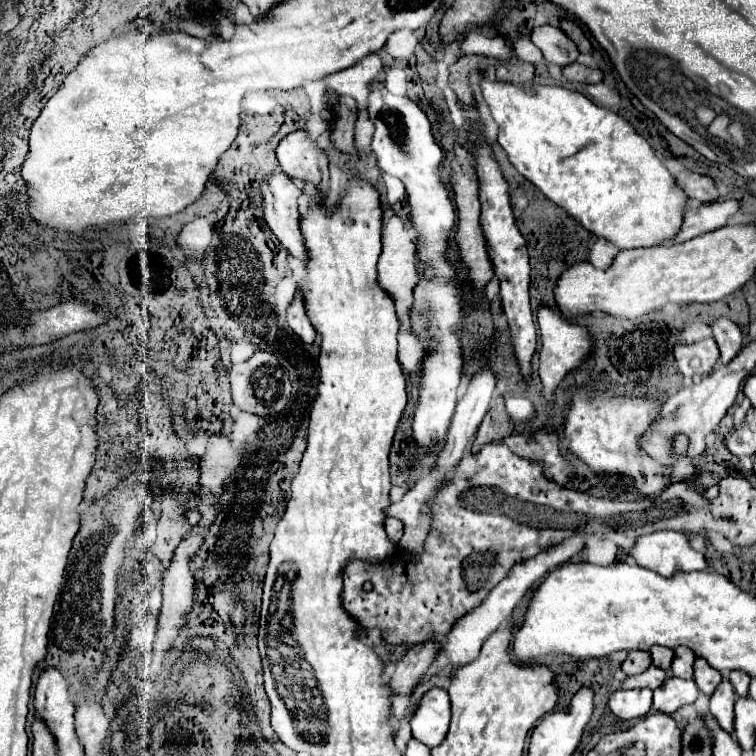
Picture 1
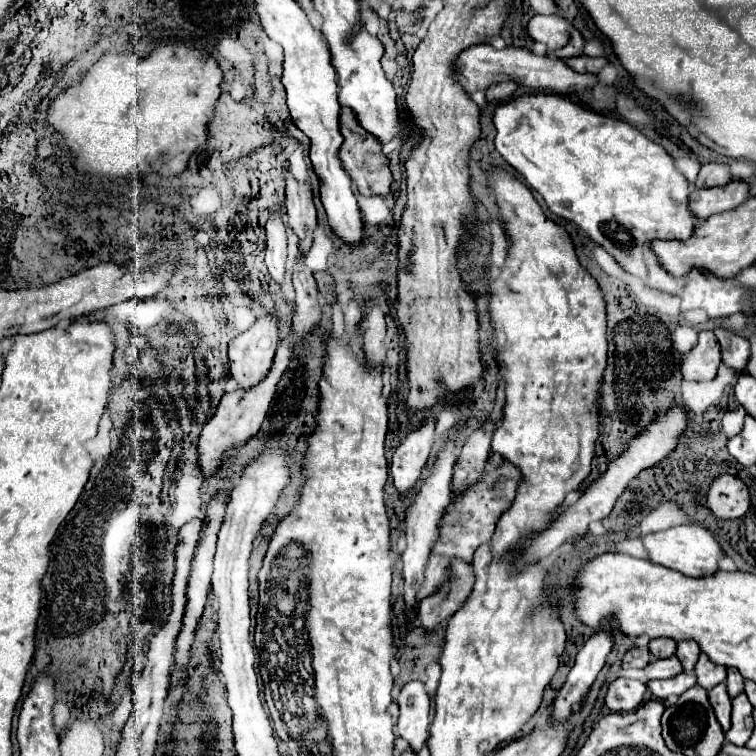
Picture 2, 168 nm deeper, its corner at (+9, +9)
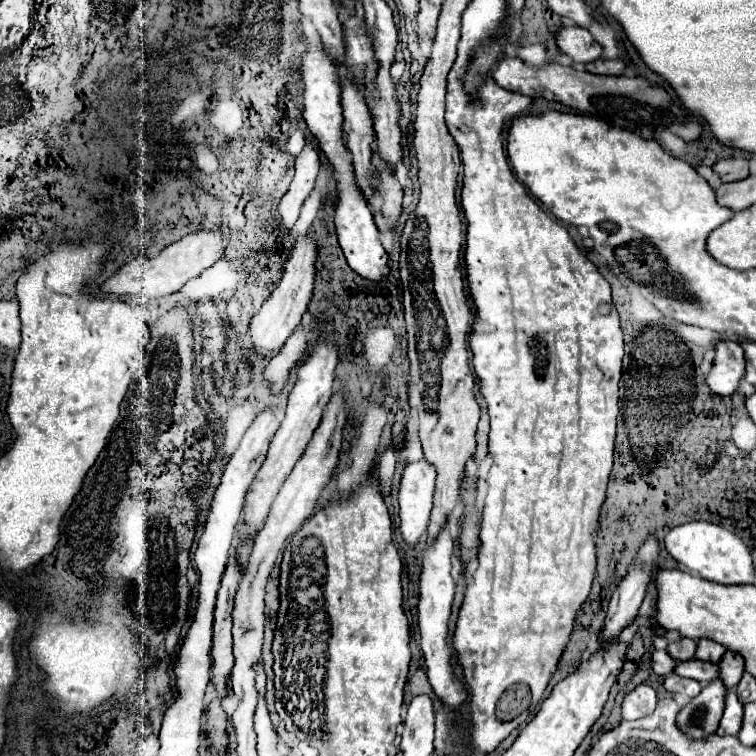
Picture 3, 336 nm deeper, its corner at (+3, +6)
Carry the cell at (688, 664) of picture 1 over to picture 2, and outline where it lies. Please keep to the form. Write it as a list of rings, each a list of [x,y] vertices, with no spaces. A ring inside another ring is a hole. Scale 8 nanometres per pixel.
[[[679,641],[677,643],[675,655],[681,661],[683,671],[687,671],[687,673],[693,673],[693,667],[695,667],[695,661],[697,661],[699,653],[701,651],[699,651],[699,645],[695,645],[695,641]]]

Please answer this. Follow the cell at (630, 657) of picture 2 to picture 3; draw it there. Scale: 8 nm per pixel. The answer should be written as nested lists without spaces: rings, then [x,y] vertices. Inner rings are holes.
[[[655,650],[653,652],[653,670],[659,676],[667,676],[675,670],[675,660],[667,654],[667,650]]]

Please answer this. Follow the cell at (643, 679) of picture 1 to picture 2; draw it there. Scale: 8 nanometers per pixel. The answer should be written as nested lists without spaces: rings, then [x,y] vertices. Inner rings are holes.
[[[671,655],[667,659],[651,659],[647,669],[643,669],[643,671],[645,671],[645,679],[651,681],[651,679],[675,677],[677,673],[683,671],[683,667],[679,665],[679,659],[675,655]]]

